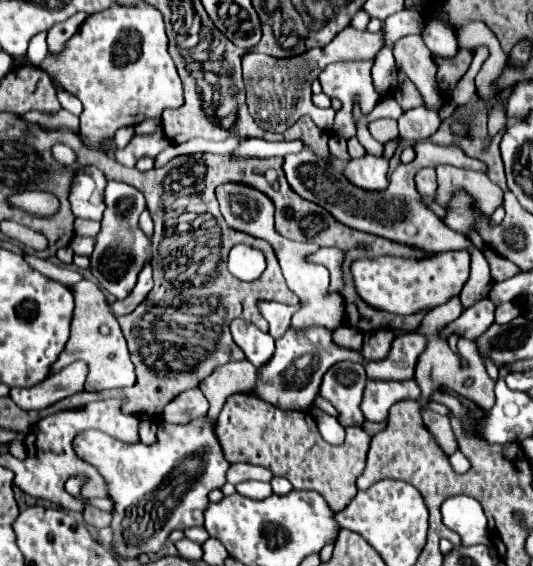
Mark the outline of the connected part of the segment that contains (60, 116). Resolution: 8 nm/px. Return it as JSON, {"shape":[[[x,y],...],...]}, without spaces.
{"shape":[[[58,109],[54,113],[44,114],[39,111],[30,111],[24,114],[26,121],[32,121],[32,123],[38,123],[42,127],[70,127],[74,133],[78,133],[78,117],[74,117],[72,113],[64,111],[64,109]]]}

